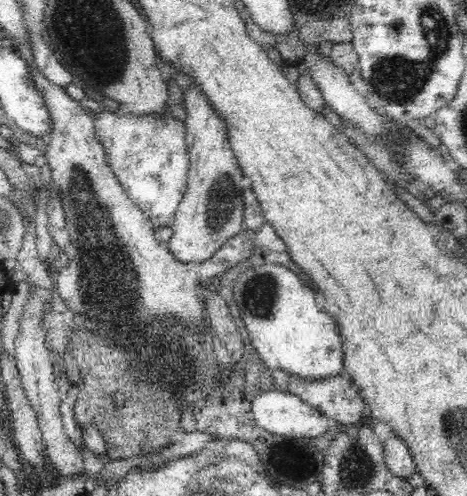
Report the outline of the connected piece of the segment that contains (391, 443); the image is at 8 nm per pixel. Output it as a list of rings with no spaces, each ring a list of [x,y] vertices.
[[[390,433],[383,444],[383,449],[385,463],[390,473],[402,480],[409,480],[410,475],[416,471],[417,466],[406,442],[398,437],[396,433]]]

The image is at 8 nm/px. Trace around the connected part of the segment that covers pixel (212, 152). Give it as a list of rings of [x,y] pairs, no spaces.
[[[196,82],[184,92],[184,110],[186,110],[185,127],[186,142],[188,142],[188,154],[190,166],[188,172],[187,189],[181,203],[175,213],[175,222],[171,227],[174,230],[169,241],[169,252],[176,261],[187,264],[198,264],[212,258],[222,246],[226,245],[232,237],[237,236],[244,230],[243,219],[245,218],[245,201],[242,198],[242,169],[234,154],[233,146],[230,145],[229,123],[220,111],[213,106],[205,91]]]

